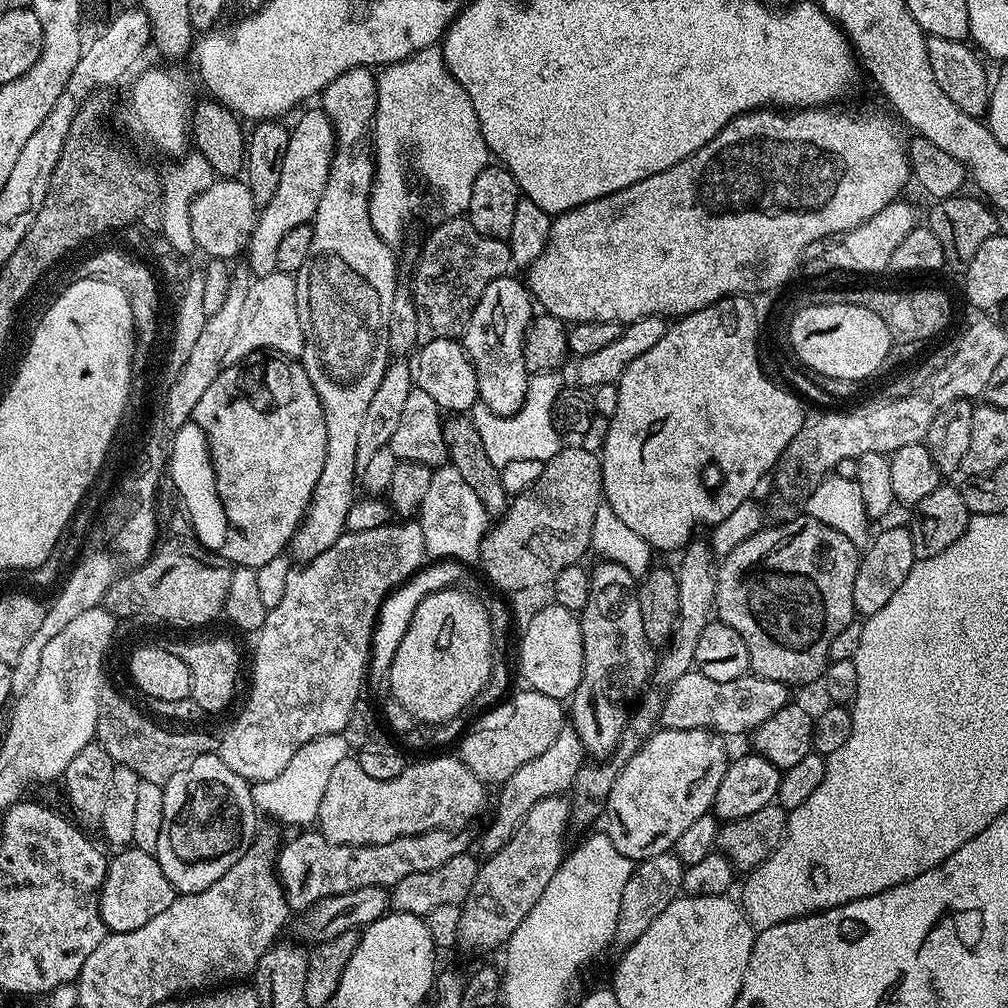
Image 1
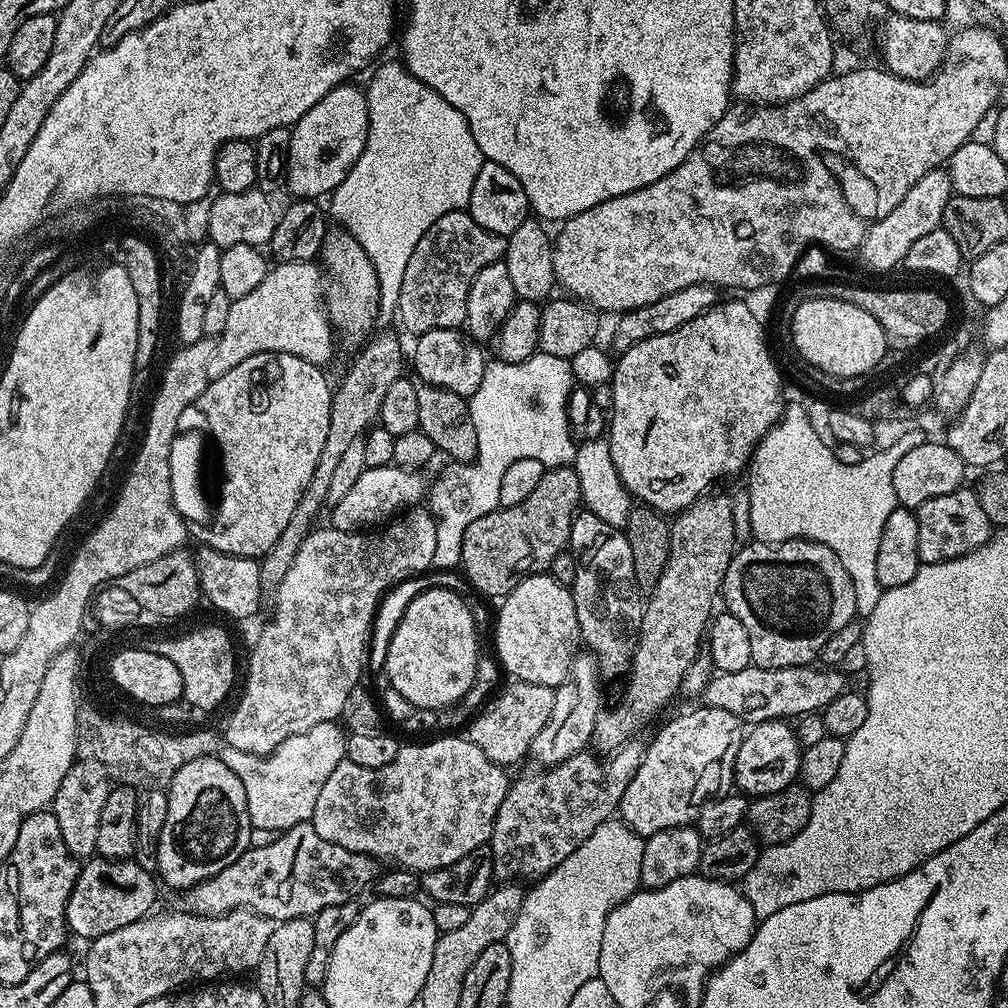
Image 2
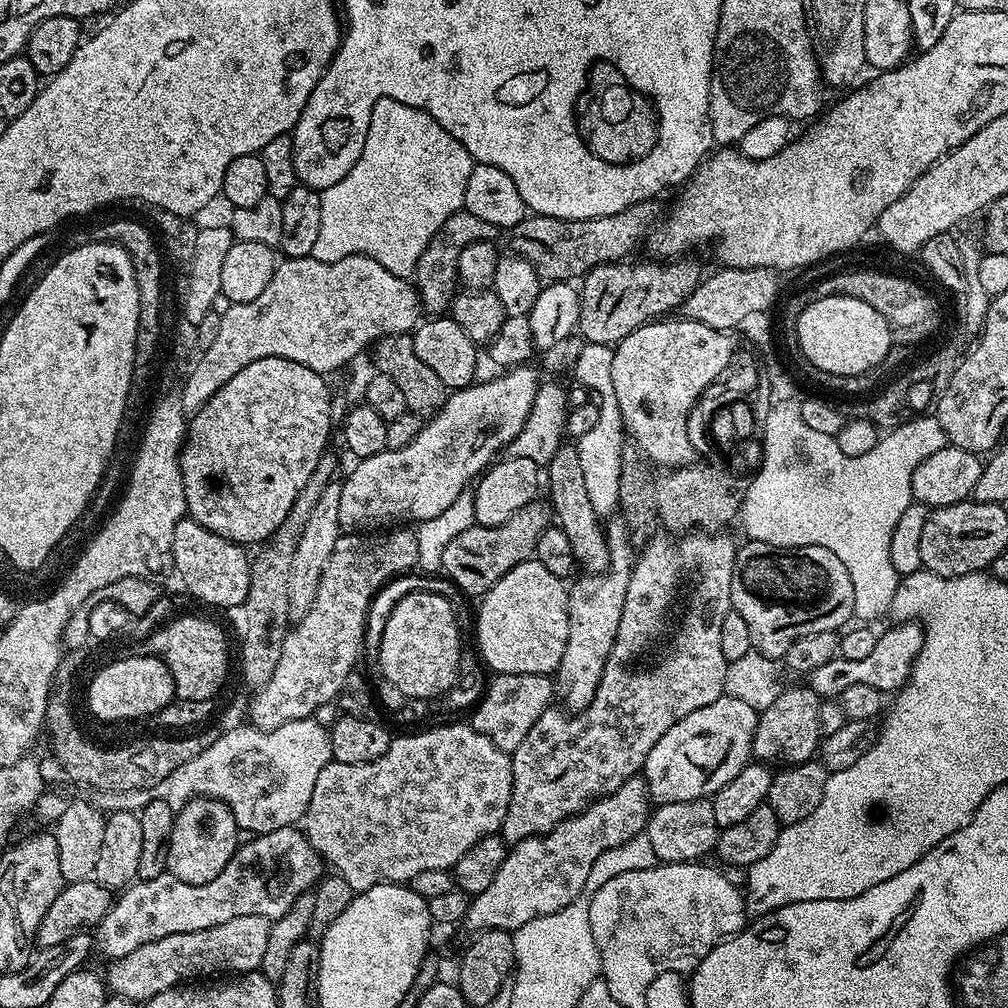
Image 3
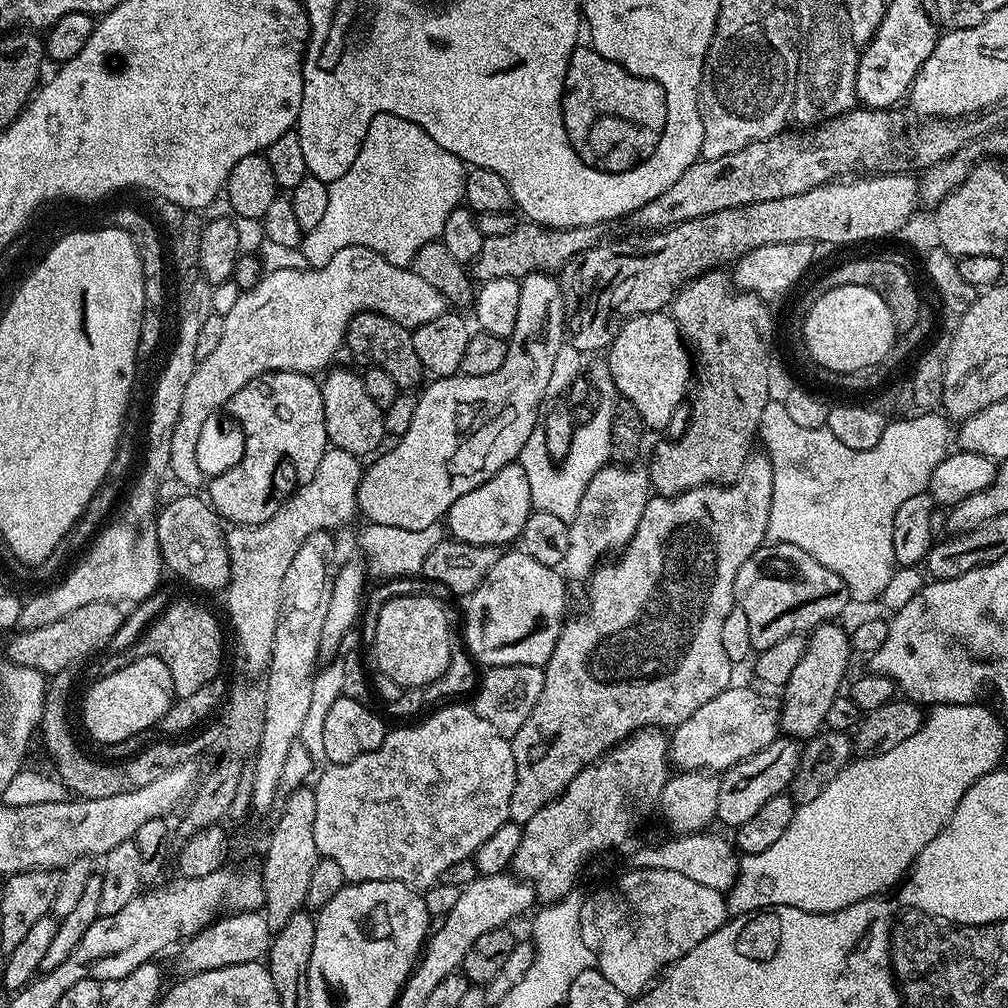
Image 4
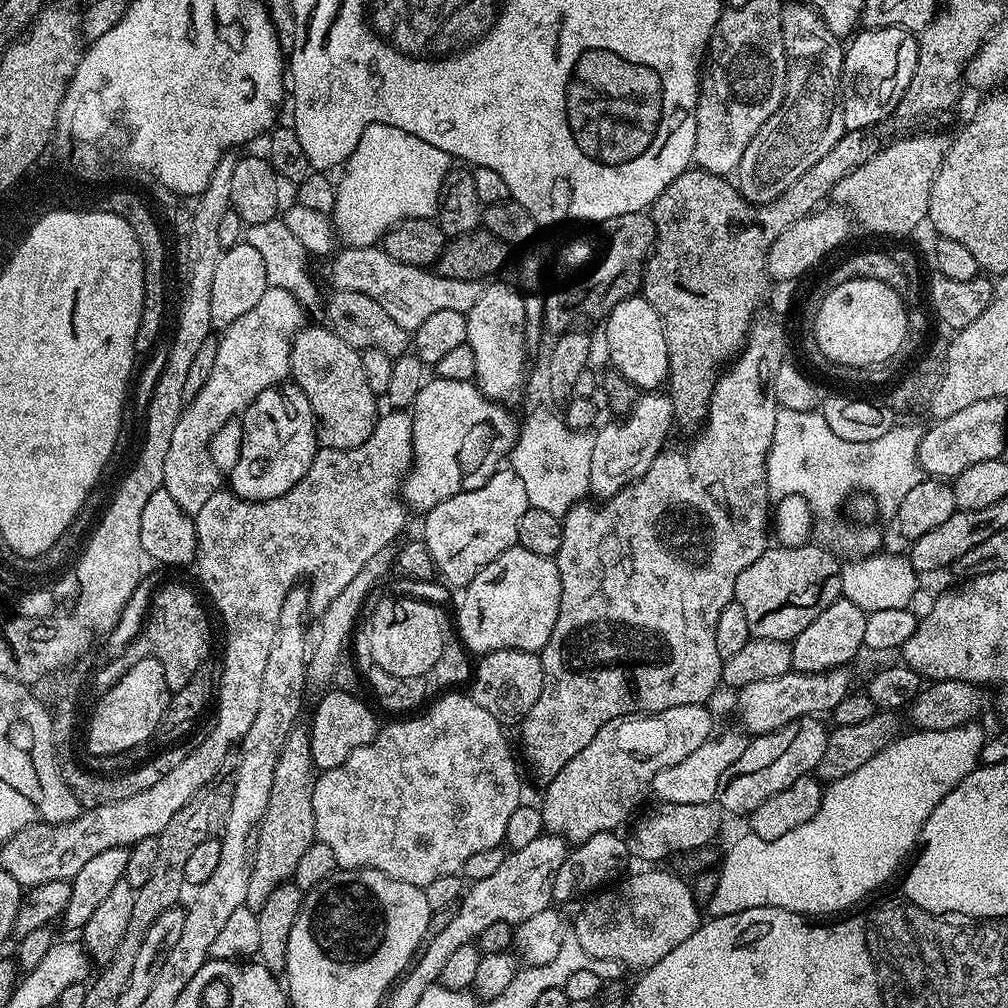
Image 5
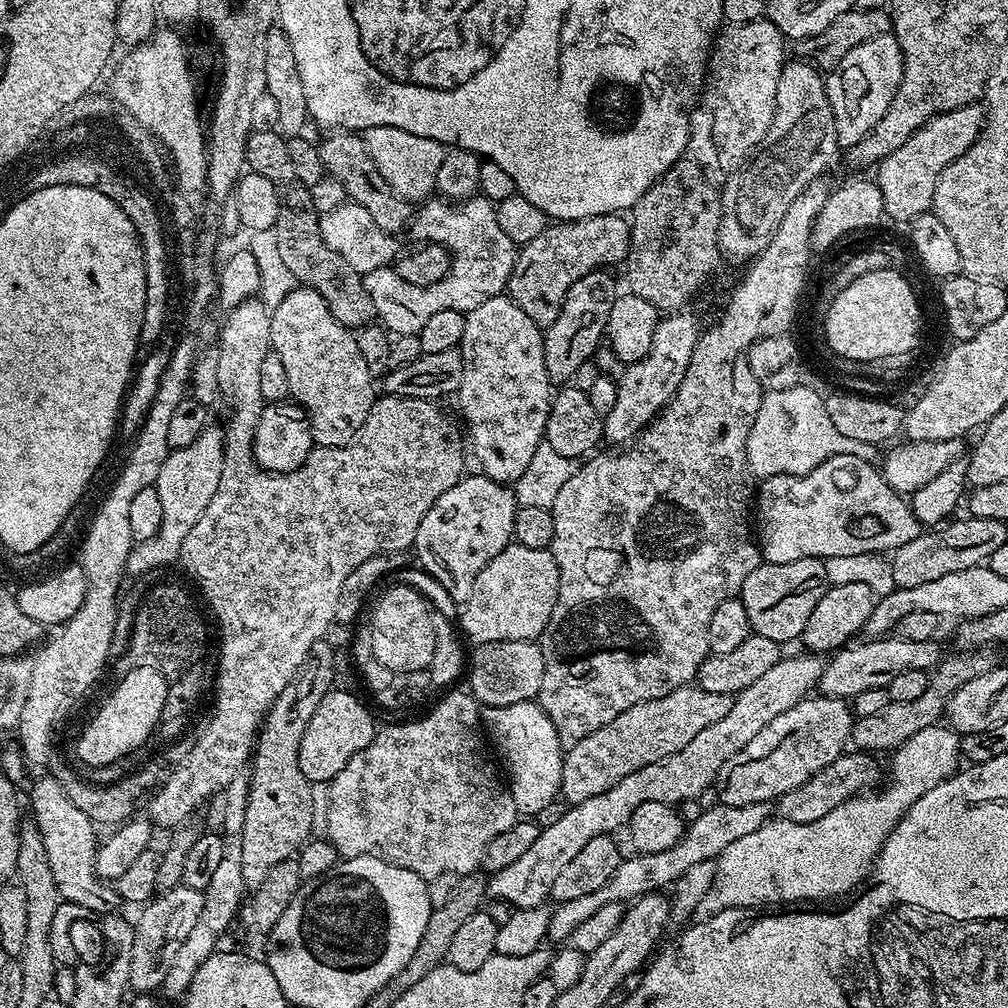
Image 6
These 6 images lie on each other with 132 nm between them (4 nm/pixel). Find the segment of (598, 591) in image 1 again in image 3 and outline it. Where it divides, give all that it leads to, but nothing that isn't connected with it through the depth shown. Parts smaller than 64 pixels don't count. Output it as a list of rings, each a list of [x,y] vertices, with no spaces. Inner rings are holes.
[[[565,442],[554,454],[554,458],[546,465],[546,496],[550,501],[551,511],[558,519],[558,527],[566,530],[566,538],[574,546],[574,558],[577,565],[584,564],[583,571],[588,574],[603,574],[608,570],[610,550],[608,549],[608,533],[602,523],[602,517],[594,510],[594,502],[590,502],[590,493],[586,491],[586,478],[582,478],[582,458],[579,447],[575,443]]]

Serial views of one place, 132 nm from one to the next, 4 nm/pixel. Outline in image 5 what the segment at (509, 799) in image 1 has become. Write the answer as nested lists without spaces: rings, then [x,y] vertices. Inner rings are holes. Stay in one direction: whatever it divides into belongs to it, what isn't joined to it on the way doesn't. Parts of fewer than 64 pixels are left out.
[[[660,390],[645,391],[623,418],[616,418],[613,424],[595,433],[594,451],[590,453],[589,493],[597,501],[603,502],[621,492],[626,485],[642,478],[642,474],[650,470],[650,462],[654,462],[656,455],[664,451],[664,439],[671,428],[674,428],[671,395]]]

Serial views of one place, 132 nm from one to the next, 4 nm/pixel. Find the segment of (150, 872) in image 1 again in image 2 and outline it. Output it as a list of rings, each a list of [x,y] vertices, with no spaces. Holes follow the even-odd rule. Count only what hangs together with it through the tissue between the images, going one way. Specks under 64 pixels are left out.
[[[85,859],[64,911],[69,933],[91,942],[102,934],[110,934],[110,930],[122,930],[122,926],[143,920],[155,909],[152,907],[156,904],[156,884],[157,877],[142,870],[135,859]]]

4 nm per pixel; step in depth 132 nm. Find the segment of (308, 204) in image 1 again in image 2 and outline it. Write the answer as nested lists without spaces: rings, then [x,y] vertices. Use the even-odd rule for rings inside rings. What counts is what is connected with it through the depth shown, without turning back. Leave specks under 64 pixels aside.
[[[345,82],[322,98],[298,122],[291,127],[290,158],[288,159],[288,183],[287,191],[292,191],[293,197],[302,200],[316,200],[320,196],[327,197],[346,178],[346,174],[358,162],[362,150],[366,146],[366,134],[368,133],[368,98],[363,91],[355,88],[355,83]]]

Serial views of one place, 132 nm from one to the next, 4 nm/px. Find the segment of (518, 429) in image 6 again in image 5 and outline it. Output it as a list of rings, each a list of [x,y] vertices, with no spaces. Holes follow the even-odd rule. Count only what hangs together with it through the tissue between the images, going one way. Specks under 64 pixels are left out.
[[[499,280],[487,283],[481,289],[479,294],[478,301],[474,302],[474,306],[467,312],[467,341],[466,343],[470,346],[470,350],[474,350],[474,370],[476,371],[474,377],[474,384],[475,387],[480,389],[480,393],[483,394],[486,398],[490,398],[491,400],[495,400],[497,402],[509,402],[508,400],[512,400],[516,396],[516,391],[519,390],[520,387],[524,384],[524,367],[527,366],[528,360],[528,348],[524,343],[527,343],[528,337],[524,333],[524,326],[525,326],[525,304],[524,304],[524,296],[523,293],[520,293],[512,286],[504,283],[498,282]]]

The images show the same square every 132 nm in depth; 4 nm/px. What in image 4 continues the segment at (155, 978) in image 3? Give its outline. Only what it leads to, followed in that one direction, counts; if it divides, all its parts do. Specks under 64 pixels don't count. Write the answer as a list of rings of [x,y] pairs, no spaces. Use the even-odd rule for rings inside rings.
[[[263,911],[232,912],[221,915],[196,936],[183,941],[180,964],[185,973],[218,970],[226,966],[238,966],[246,962],[260,962],[267,957],[274,930],[266,922]]]

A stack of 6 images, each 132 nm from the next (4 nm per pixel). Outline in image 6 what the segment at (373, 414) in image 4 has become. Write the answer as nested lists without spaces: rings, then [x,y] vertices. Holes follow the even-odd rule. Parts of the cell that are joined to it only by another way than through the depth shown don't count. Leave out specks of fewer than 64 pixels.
[[[297,286],[293,291],[278,304],[271,309],[272,314],[272,347],[271,351],[280,359],[280,368],[284,371],[284,380],[288,383],[288,388],[292,391],[291,399],[299,404],[308,414],[308,421],[312,423],[312,442],[313,445],[321,448],[345,448],[347,444],[352,443],[360,435],[360,429],[364,427],[366,418],[370,414],[372,405],[377,399],[378,392],[372,389],[374,377],[370,366],[366,366],[366,362],[362,359],[362,354],[358,351],[358,342],[356,341],[353,329],[342,326],[342,322],[338,322],[338,318],[334,318],[334,314],[330,314],[330,306],[326,306],[326,302],[322,302],[322,294],[318,294],[312,288]]]

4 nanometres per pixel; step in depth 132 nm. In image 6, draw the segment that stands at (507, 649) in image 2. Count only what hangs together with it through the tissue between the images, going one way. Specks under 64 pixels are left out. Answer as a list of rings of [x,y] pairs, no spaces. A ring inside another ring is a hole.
[[[509,543],[478,574],[474,590],[459,613],[459,627],[463,635],[476,644],[536,640],[550,622],[559,585],[560,571],[549,549],[530,550],[530,546]]]

